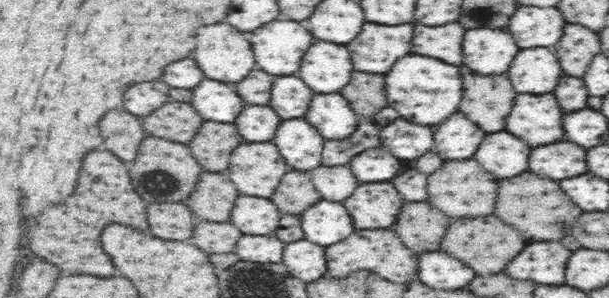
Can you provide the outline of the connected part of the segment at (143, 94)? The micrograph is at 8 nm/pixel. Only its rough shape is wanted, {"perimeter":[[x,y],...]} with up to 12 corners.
{"perimeter":[[165,82],[127,90],[125,108],[147,116],[171,100]]}

